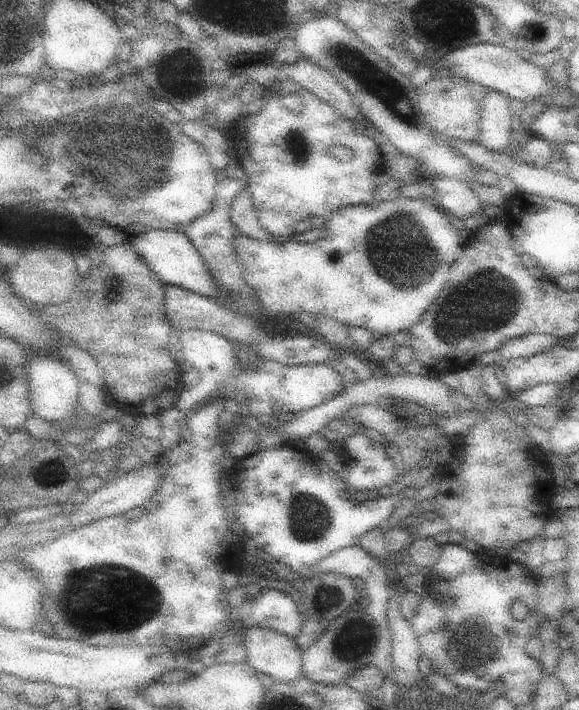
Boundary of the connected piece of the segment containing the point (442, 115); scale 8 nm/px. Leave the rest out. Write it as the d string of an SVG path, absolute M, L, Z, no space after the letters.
M448 74L446 78L432 78L421 88L419 94L419 111L429 124L430 128L438 134L444 135L448 140L462 139L468 142L479 141L480 119L485 94L489 90L480 83L475 83L457 76Z

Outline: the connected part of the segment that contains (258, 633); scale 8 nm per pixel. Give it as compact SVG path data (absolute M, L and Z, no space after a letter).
M270 627L242 631L247 662L255 671L290 684L303 675L303 652L293 638Z

